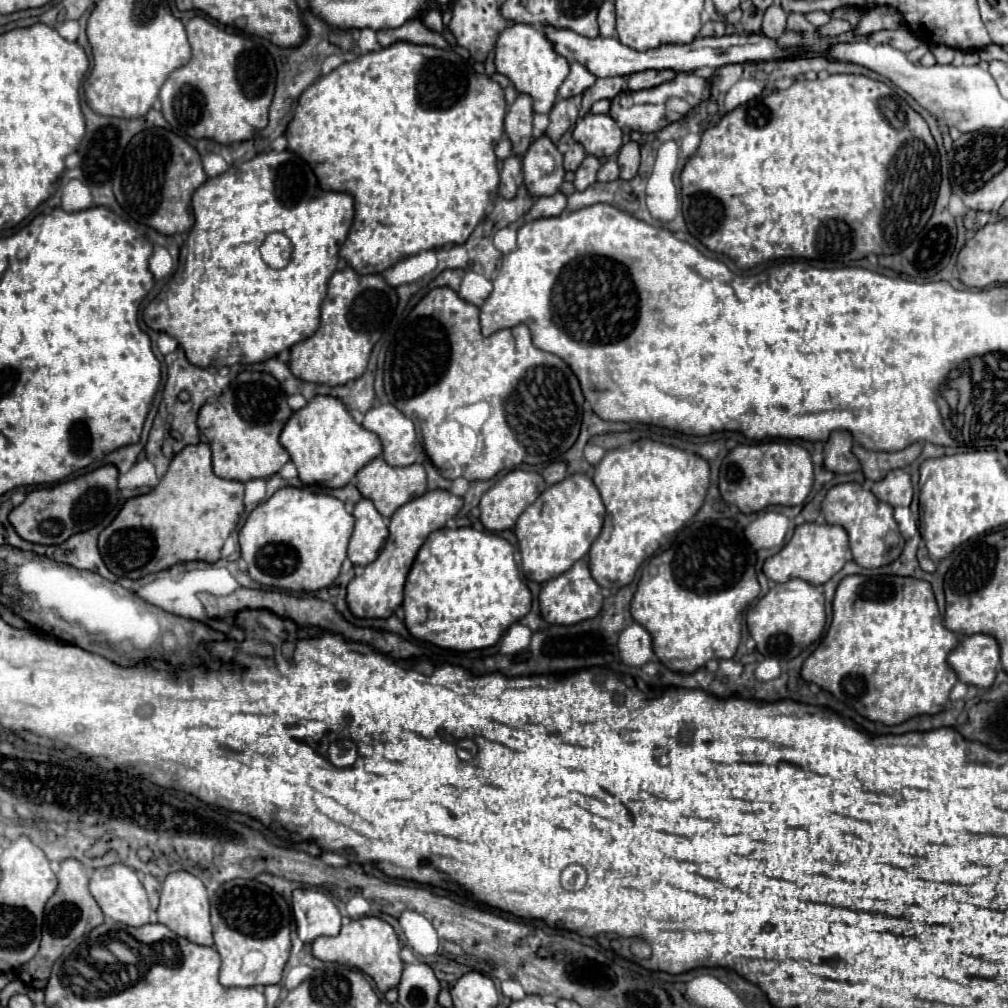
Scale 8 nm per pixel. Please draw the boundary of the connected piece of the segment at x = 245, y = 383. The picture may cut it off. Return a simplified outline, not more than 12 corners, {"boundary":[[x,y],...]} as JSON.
{"boundary":[[240,372],[198,412],[214,474],[238,482],[290,460],[292,408],[274,376]]}

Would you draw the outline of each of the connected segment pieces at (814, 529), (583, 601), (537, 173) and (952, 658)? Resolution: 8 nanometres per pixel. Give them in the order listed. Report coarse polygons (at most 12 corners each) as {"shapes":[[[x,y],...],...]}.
{"shapes":[[[806,522],[764,562],[774,582],[828,582],[844,564],[842,526]],[[578,560],[540,592],[542,618],[576,624],[594,618],[604,596]],[[546,136],[522,158],[524,184],[534,198],[564,182],[562,154]],[[988,634],[968,636],[948,664],[962,682],[990,688],[1000,646]]]}

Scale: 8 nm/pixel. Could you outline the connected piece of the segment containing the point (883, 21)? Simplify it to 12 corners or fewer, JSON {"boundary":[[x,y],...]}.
{"boundary":[[876,6],[854,32],[868,36],[876,30],[904,26],[896,8]]}

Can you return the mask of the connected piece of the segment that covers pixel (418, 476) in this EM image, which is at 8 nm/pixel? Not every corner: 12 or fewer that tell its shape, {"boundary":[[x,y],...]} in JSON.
{"boundary":[[374,458],[354,484],[384,518],[428,490],[422,464]]}

